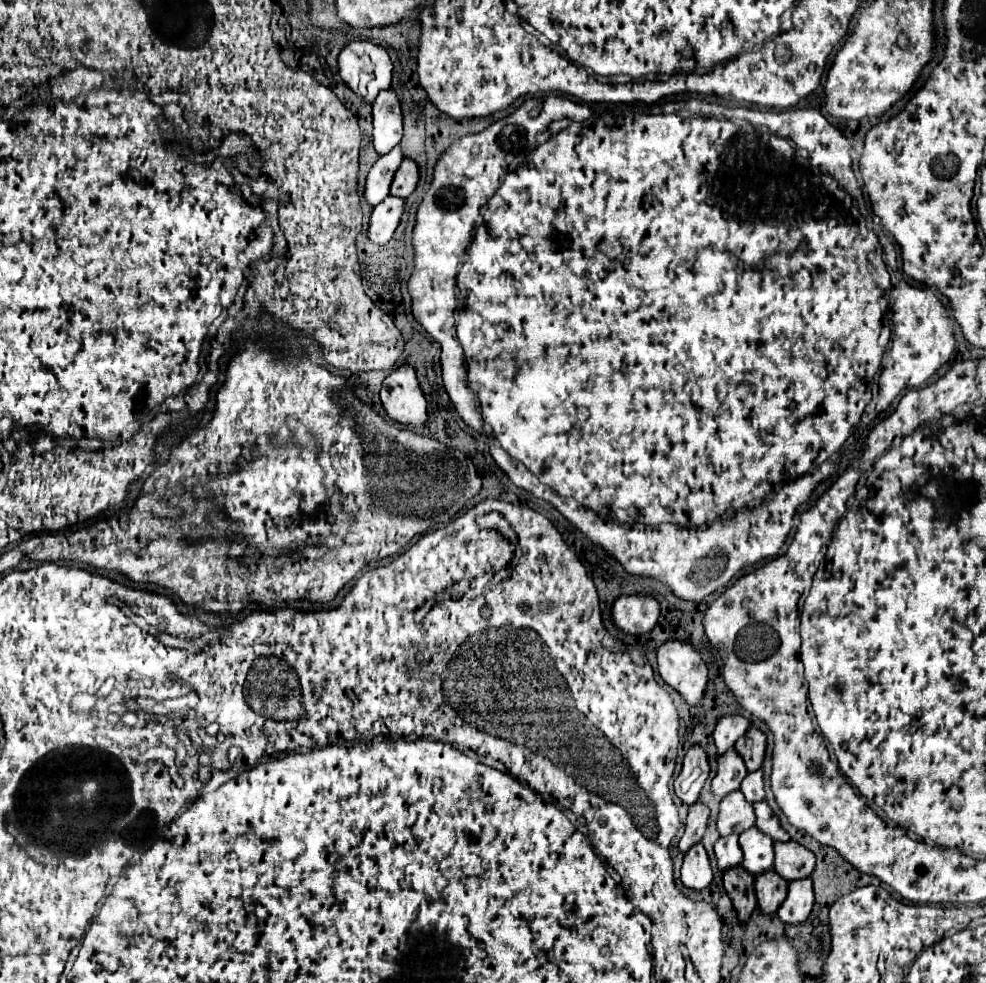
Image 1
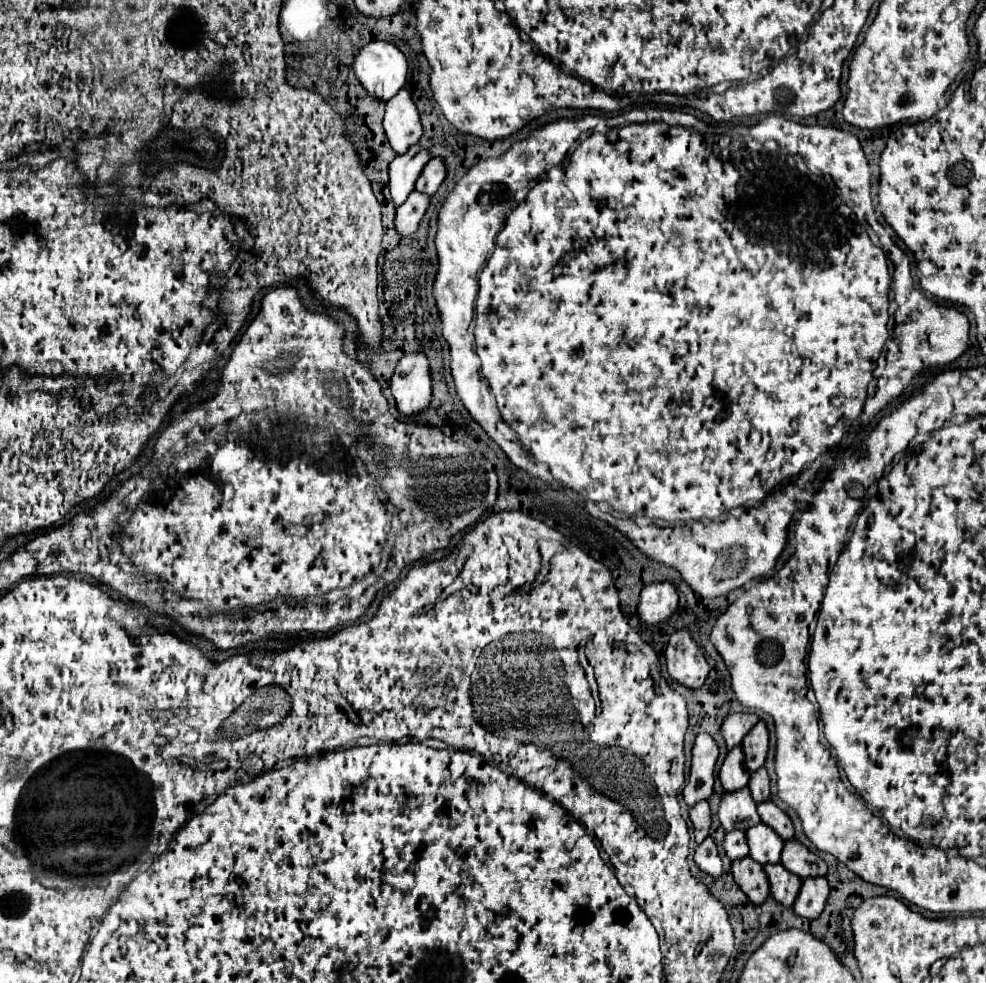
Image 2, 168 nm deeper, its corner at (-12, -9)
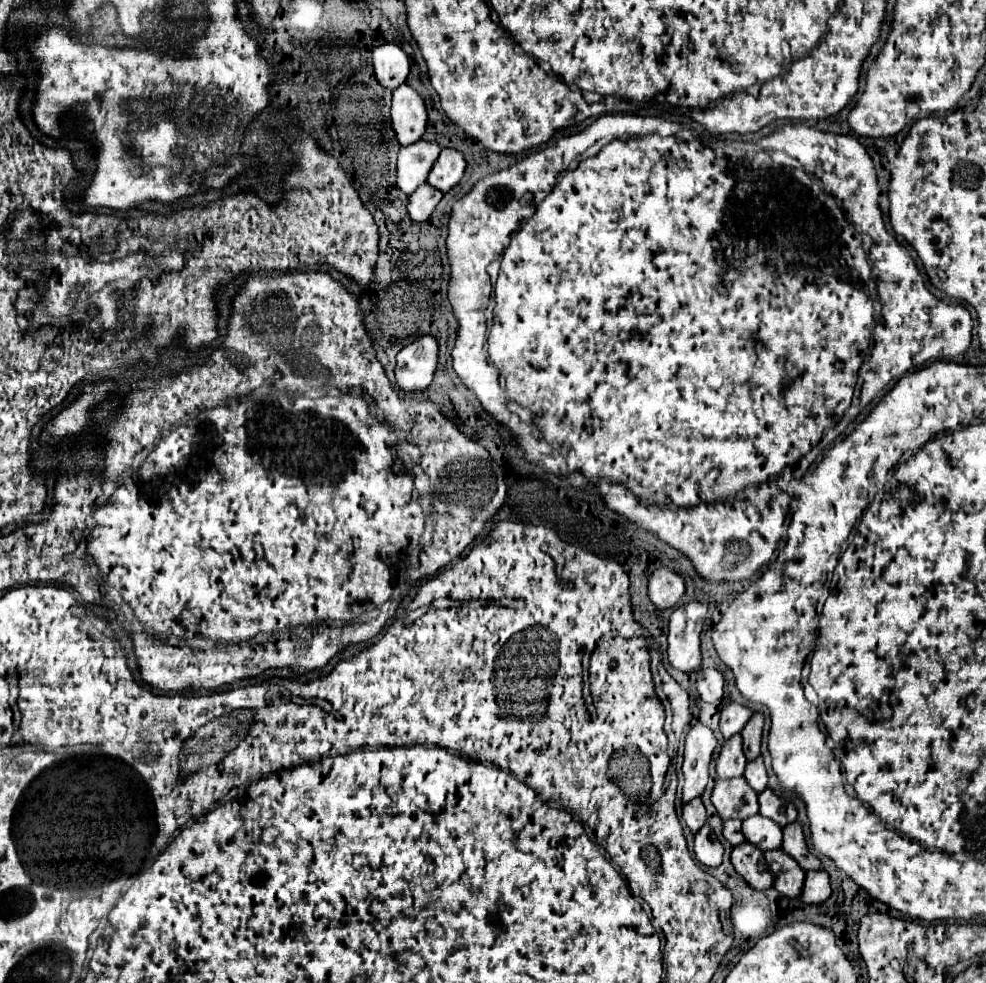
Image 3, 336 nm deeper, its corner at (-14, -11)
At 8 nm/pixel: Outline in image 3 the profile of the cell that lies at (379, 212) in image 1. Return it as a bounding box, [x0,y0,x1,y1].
[407,183,443,223]

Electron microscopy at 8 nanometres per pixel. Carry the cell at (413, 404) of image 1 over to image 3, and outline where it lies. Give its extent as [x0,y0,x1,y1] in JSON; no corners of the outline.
[395,335,437,393]

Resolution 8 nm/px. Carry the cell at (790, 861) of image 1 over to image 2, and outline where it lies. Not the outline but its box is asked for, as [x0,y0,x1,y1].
[781,839,827,879]

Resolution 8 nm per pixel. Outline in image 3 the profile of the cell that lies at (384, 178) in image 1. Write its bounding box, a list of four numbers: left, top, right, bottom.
[397,141,441,195]

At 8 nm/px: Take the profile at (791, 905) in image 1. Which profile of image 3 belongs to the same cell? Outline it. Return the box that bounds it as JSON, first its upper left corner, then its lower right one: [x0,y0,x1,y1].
[801,871,831,905]

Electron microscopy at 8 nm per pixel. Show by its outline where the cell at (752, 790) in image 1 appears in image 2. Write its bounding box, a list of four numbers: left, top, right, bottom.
[749,767,769,803]

